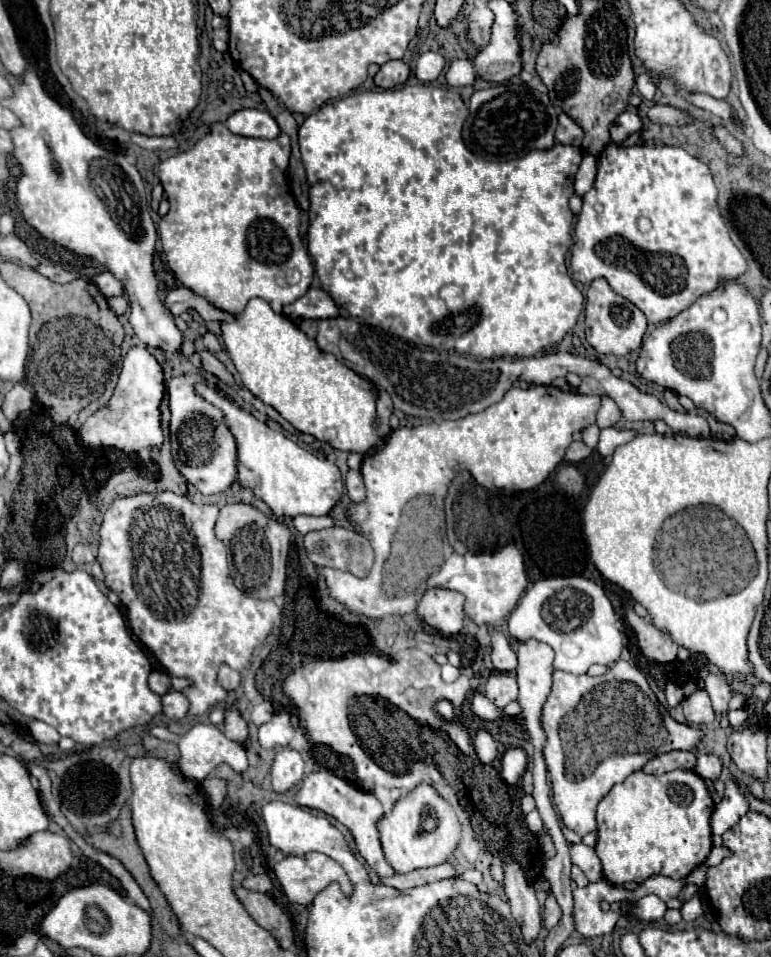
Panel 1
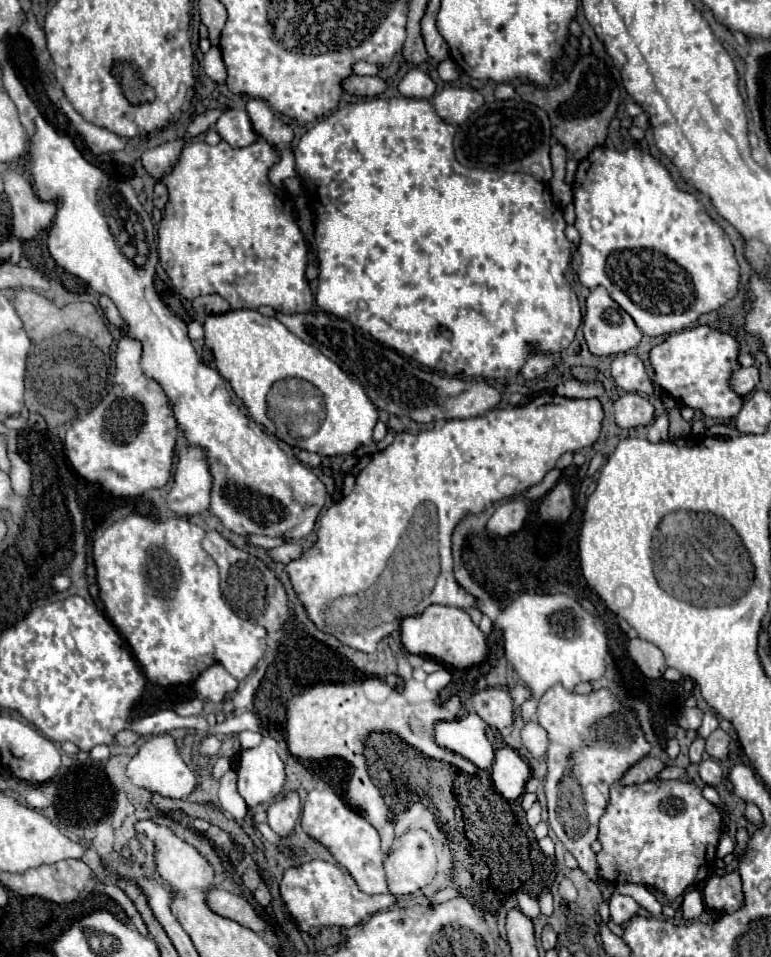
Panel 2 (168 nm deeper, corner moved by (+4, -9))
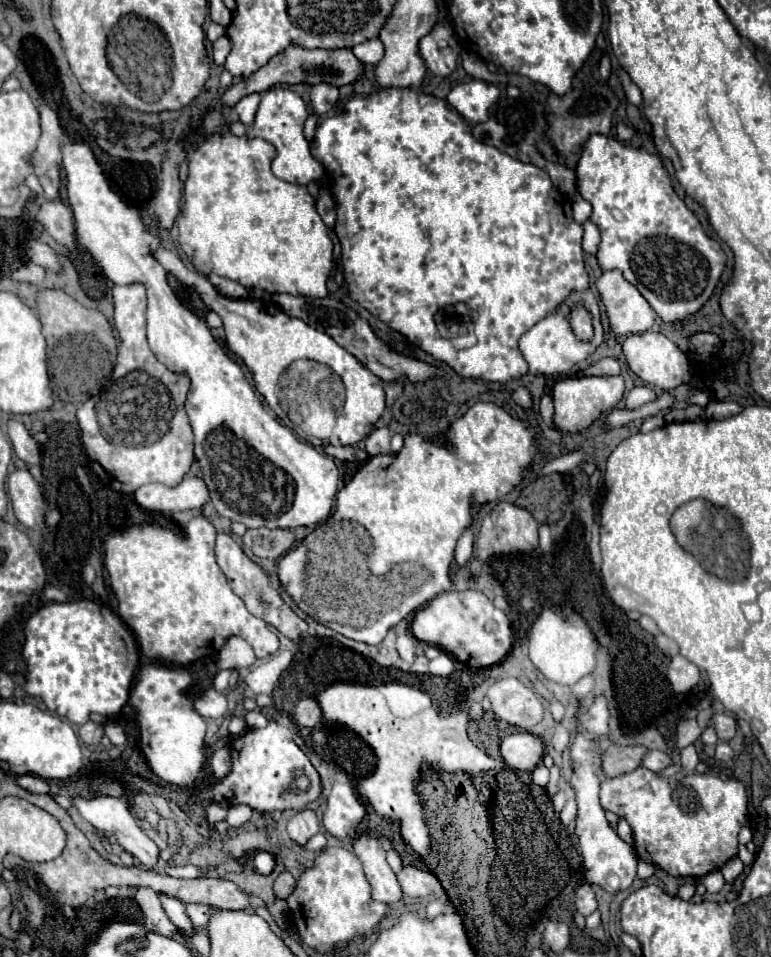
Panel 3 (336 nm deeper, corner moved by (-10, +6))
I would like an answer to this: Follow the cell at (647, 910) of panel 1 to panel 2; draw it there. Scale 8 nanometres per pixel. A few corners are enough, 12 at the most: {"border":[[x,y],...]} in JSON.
{"border":[[620,884],[618,892],[632,896],[652,916],[663,905],[644,886]]}

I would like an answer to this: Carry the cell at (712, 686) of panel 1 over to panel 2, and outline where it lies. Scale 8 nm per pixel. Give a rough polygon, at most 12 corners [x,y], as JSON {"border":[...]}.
{"border":[[706,710],[698,736],[708,738],[718,728],[718,716]]}

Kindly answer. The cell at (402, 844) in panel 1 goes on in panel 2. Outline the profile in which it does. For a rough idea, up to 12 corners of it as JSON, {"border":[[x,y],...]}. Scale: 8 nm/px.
{"border":[[406,830],[384,872],[394,896],[422,890],[436,876],[434,842]]}

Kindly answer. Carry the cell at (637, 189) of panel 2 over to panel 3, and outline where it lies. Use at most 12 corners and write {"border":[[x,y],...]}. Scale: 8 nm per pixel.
{"border":[[592,135],[578,193],[660,319],[710,299],[726,255],[658,155]]}

